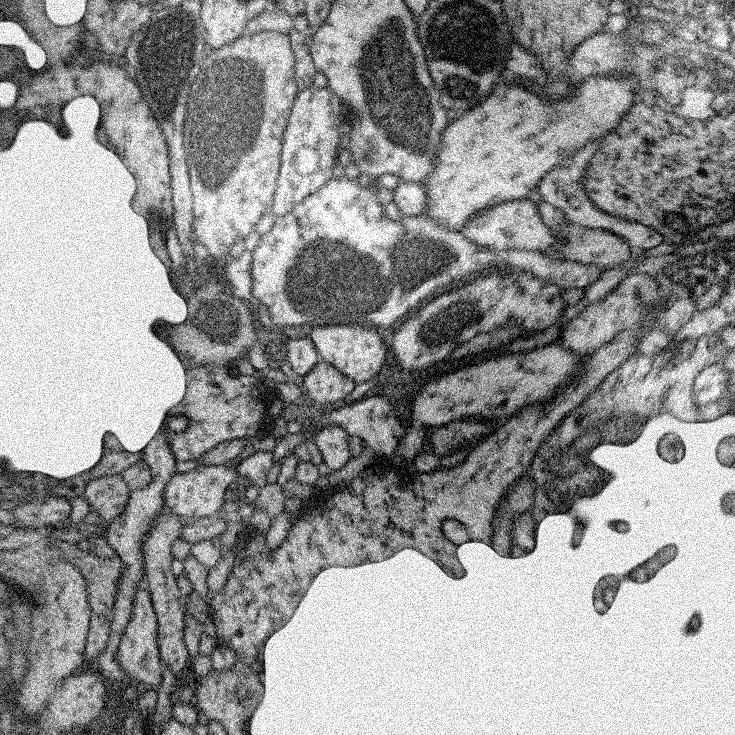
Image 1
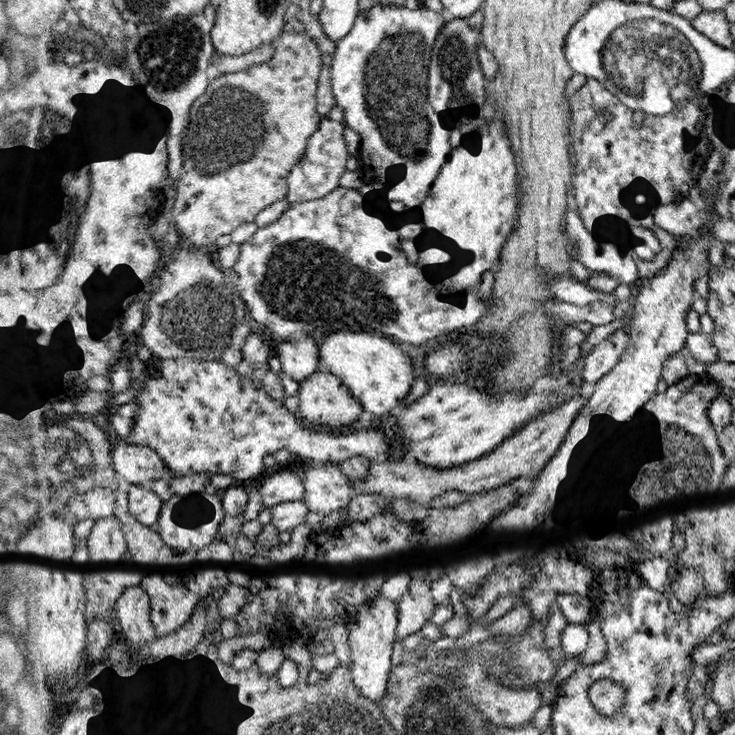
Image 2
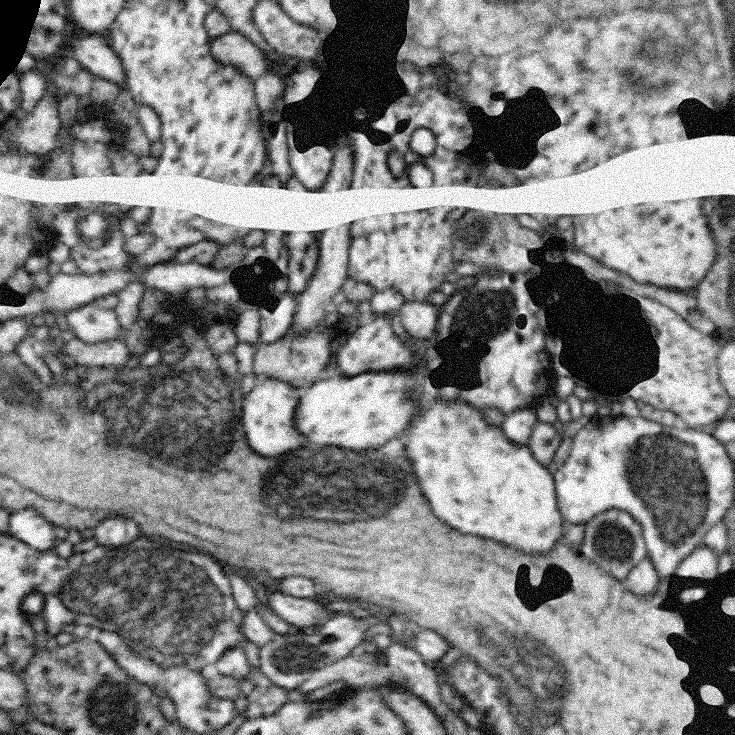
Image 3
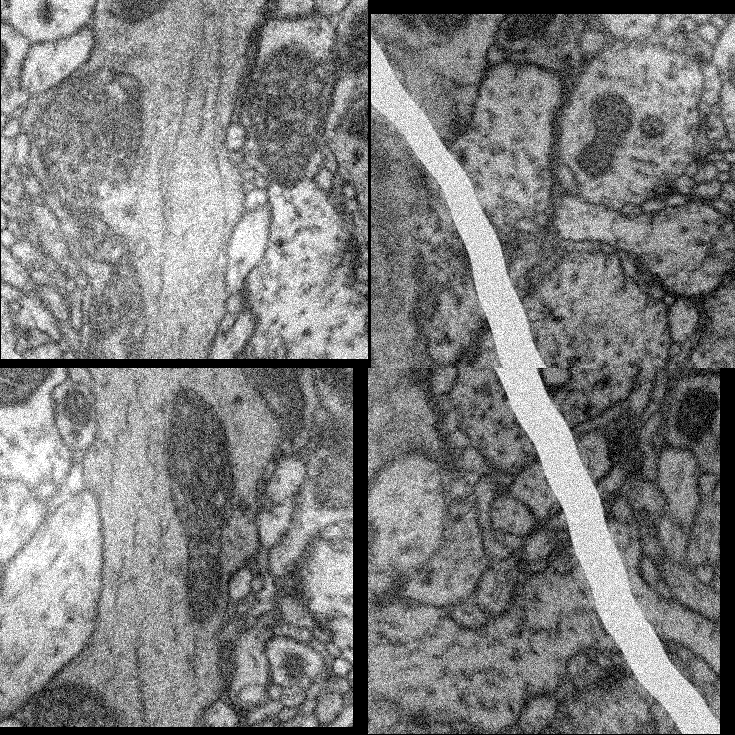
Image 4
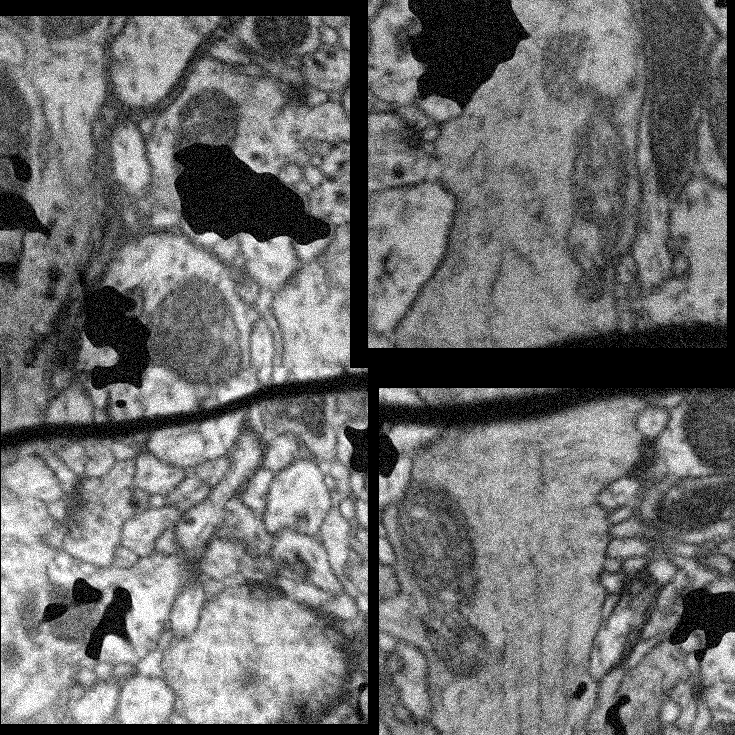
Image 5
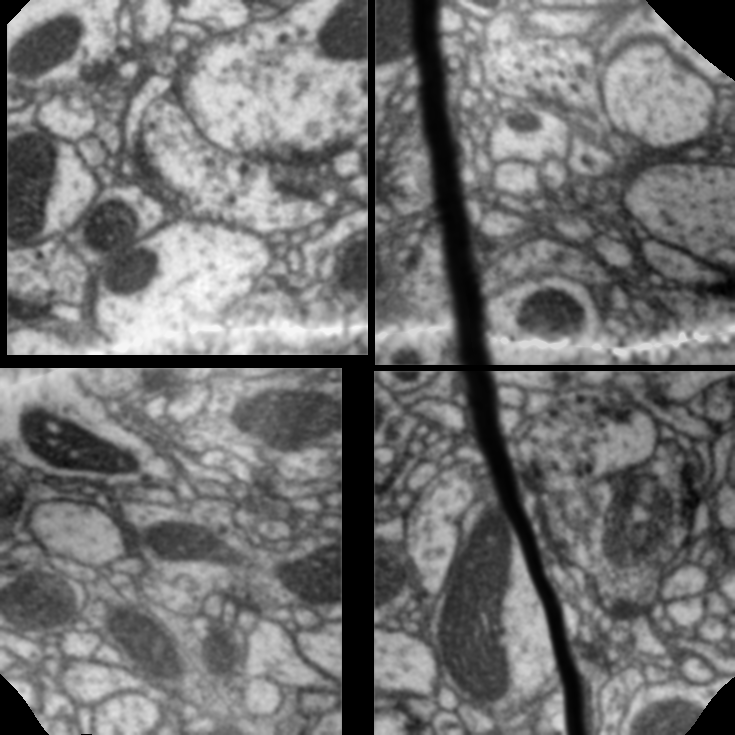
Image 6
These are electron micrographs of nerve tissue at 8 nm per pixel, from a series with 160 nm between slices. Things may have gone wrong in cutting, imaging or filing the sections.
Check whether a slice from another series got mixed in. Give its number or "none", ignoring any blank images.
6

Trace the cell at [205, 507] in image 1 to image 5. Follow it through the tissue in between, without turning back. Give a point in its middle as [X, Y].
[213, 429]

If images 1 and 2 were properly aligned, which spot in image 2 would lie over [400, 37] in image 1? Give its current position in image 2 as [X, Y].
[409, 68]

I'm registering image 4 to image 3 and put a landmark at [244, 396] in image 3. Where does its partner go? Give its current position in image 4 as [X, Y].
[50, 83]

